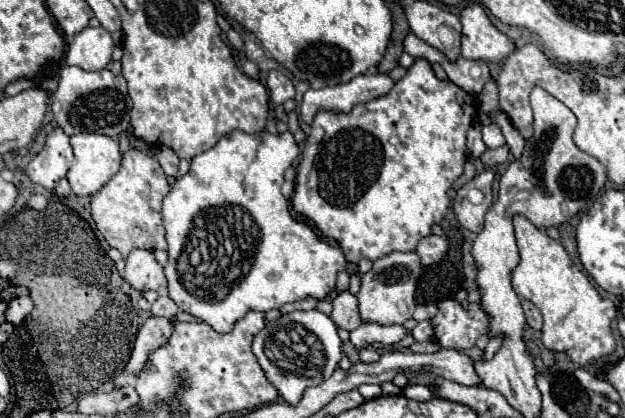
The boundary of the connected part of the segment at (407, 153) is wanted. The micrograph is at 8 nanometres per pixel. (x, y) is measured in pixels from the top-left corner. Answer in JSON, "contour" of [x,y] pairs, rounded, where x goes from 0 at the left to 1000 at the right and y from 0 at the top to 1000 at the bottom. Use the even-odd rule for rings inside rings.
{"contour":[[[666,139],[650,182],[637,191],[618,230],[573,249],[557,273],[506,273],[470,431],[467,507],[499,531],[515,569],[534,574],[563,632],[573,632],[576,617],[605,622],[634,598],[662,598],[678,565],[688,565],[688,545],[701,536],[720,498],[714,459],[739,416],[746,388],[746,316],[762,292],[762,268],[765,249],[758,249],[755,225],[720,191],[704,191],[685,144]]]}

